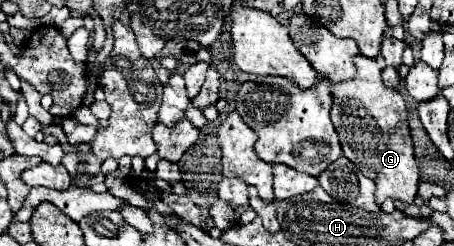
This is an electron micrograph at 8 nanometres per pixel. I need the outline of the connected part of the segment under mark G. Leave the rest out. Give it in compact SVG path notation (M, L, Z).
M355 56L353 64L357 68L355 76L331 86L331 120L339 134L343 156L349 158L367 178L375 180L375 202L379 206L387 198L413 204L417 196L419 168L413 156L413 140L407 126L405 100L397 90L383 84L381 68L377 70L375 60Z

